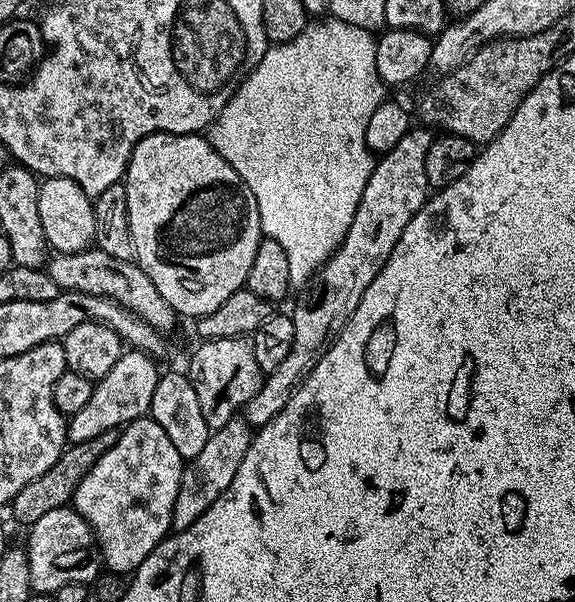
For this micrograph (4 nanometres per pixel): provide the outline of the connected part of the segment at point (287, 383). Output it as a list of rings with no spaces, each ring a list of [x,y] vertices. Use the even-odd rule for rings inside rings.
[[[413,127],[401,138],[398,146],[394,146],[394,150],[383,153],[375,161],[370,178],[366,182],[366,190],[362,190],[358,210],[354,210],[350,230],[346,230],[346,238],[342,238],[342,242],[336,247],[336,253],[304,285],[302,291],[297,295],[301,296],[297,298],[296,305],[290,309],[290,315],[294,322],[294,347],[290,349],[289,356],[273,372],[265,375],[258,394],[254,394],[254,398],[250,398],[250,402],[242,409],[243,419],[247,420],[253,429],[262,427],[280,413],[286,406],[286,402],[290,402],[292,393],[308,377],[310,370],[314,370],[314,366],[318,366],[322,354],[326,354],[326,350],[330,350],[330,346],[335,342],[336,336],[350,318],[350,314],[354,314],[354,310],[358,310],[358,302],[362,302],[362,294],[366,294],[366,286],[370,286],[370,282],[374,282],[378,270],[382,270],[386,258],[390,258],[398,238],[402,238],[402,230],[406,230],[410,218],[414,218],[414,214],[418,214],[418,210],[428,200],[430,189],[426,182],[426,150],[430,150],[432,138],[433,133],[427,127]]]

